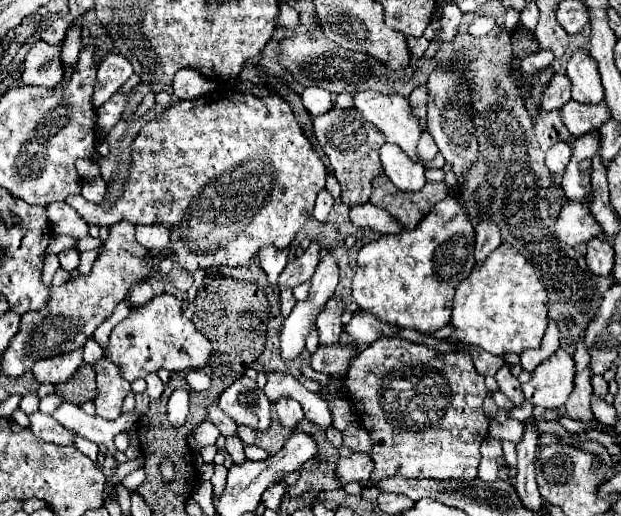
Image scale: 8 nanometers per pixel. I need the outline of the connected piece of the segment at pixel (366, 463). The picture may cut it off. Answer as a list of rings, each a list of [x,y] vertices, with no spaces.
[[[345,453],[337,459],[335,475],[337,475],[341,485],[345,485],[349,481],[367,483],[367,479],[371,479],[373,467],[375,467],[375,461],[371,459],[371,455],[367,455],[367,453]]]

